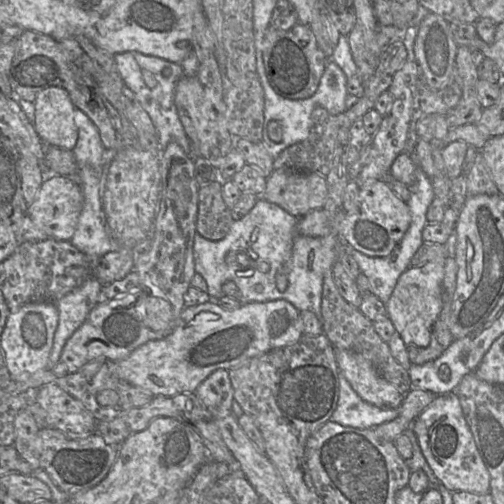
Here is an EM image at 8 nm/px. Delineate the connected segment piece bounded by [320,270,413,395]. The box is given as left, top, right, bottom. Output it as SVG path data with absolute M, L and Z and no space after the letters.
M330 270L326 272L323 281L320 321L323 334L336 349L356 352L367 358L379 375L402 395L413 389L408 371L392 356L388 344L375 331L373 322L340 295Z

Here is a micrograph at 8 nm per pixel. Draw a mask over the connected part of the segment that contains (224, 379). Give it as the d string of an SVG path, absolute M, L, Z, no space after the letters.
M228 370L214 371L199 384L194 393L215 418L232 411L234 396Z

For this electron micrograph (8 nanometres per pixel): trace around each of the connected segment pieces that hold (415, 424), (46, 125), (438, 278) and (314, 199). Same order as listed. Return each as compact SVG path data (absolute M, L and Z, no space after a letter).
M454 391L436 395L431 404L412 422L410 429L440 486L453 493L489 493L489 471L478 451L458 395Z
M49 87L38 93L34 101L33 125L44 144L73 151L78 140L74 121L76 107L68 92Z
M446 252L446 258L444 260L431 262L430 264L427 264L426 266L423 266L423 267L411 267L411 266L408 267L407 270L400 276L400 278L393 290L393 293L391 294L390 299L386 303L386 310L387 310L388 318L391 320L398 335L401 337L401 339L407 346L416 345L418 347L427 347L430 344L432 327L433 327L434 323L436 322L436 320L438 319L438 317L442 311L442 307L443 307L443 285L442 284L443 284L443 278L444 278L445 262L446 262L447 258L448 257L447 257L447 252Z
M274 170L261 197L295 217L323 209L328 194L325 176L316 172Z

